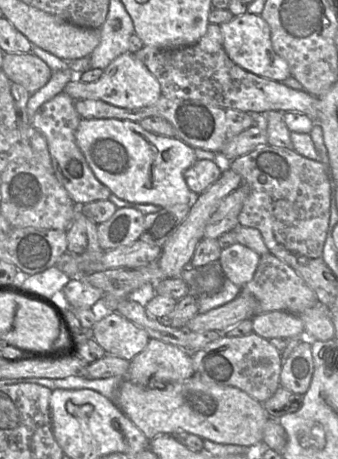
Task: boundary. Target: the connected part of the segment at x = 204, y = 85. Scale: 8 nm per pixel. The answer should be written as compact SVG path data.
M208 24L205 35L195 44L180 48L144 45L135 54L158 80L162 95L170 99L194 100L216 107L260 115L267 111L300 112L315 123L319 112L318 97L305 90L295 90L282 82L264 78L234 63L223 47L220 25Z

